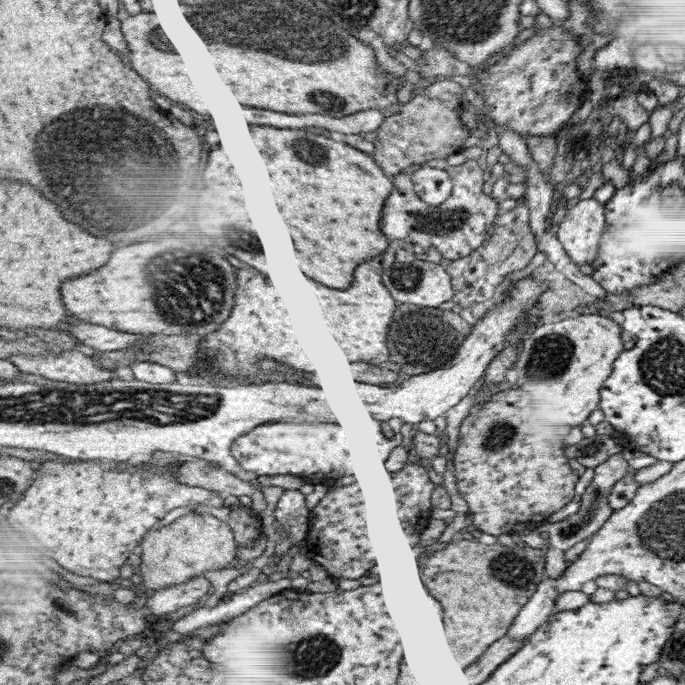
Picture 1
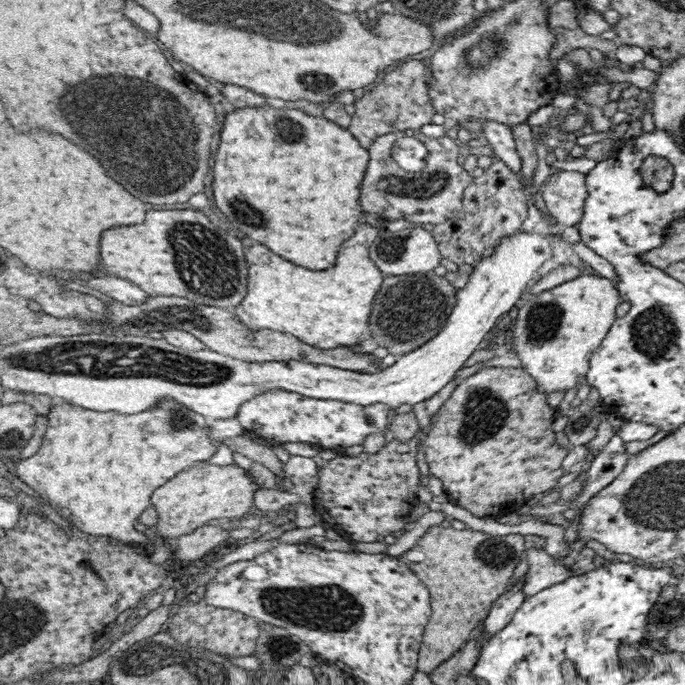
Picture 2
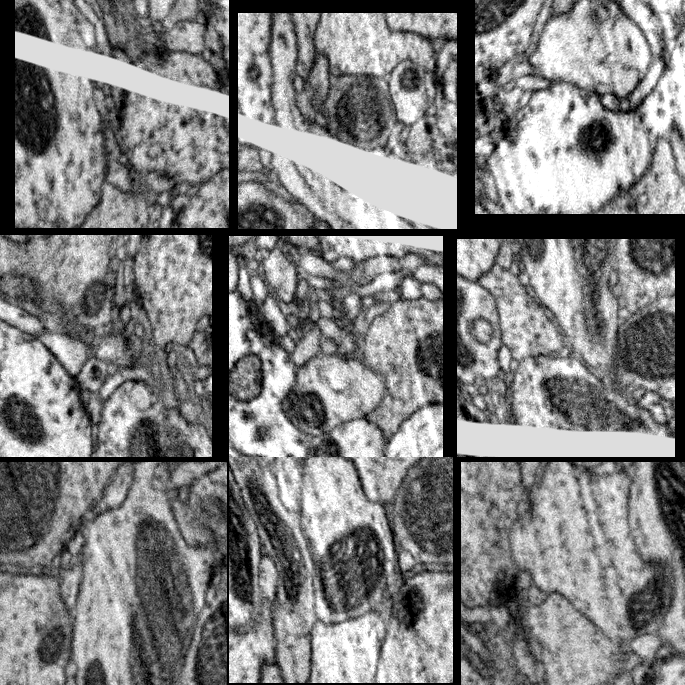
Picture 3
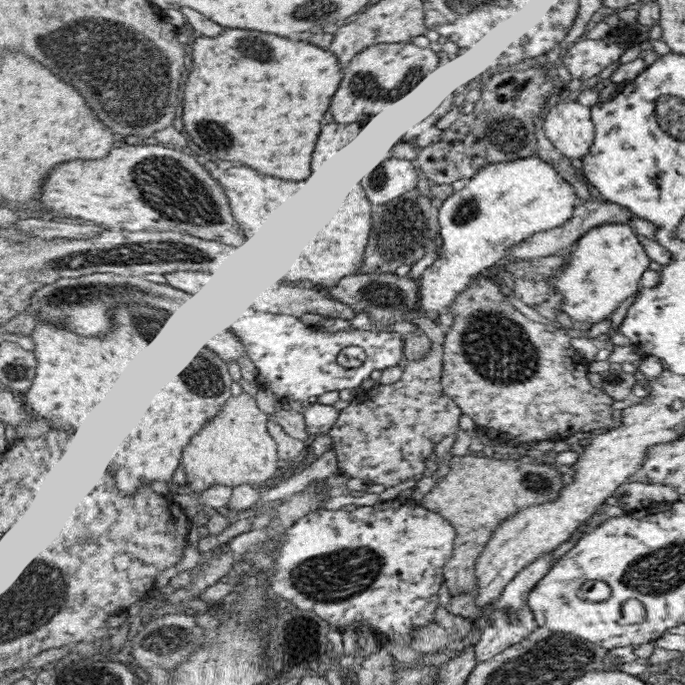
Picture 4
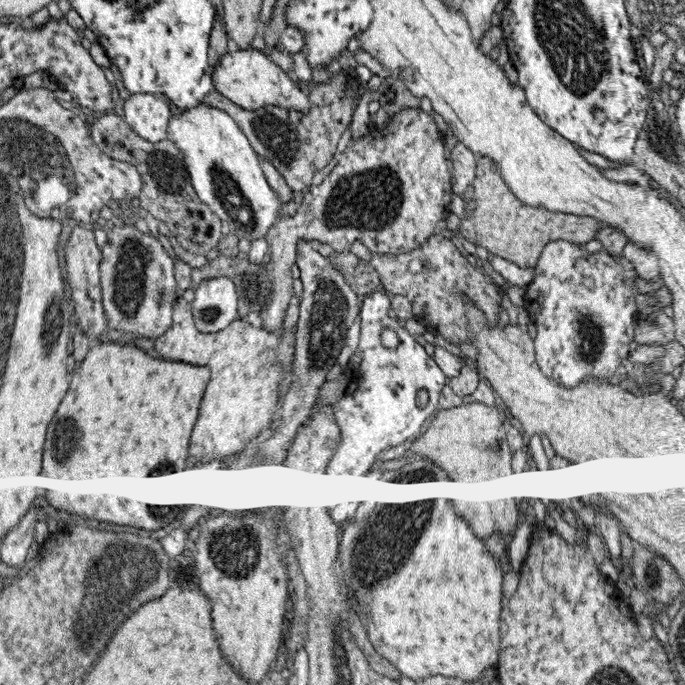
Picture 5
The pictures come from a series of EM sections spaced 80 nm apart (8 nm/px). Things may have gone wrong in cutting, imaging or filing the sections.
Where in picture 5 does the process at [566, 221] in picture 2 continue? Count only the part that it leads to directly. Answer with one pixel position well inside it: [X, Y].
[146, 111]

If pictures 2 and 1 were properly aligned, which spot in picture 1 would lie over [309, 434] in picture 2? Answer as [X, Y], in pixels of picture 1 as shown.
[297, 463]

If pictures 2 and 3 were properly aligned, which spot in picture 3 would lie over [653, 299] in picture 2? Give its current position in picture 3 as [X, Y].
[631, 135]

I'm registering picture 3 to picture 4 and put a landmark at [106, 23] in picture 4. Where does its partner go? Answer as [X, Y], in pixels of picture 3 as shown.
[52, 470]

